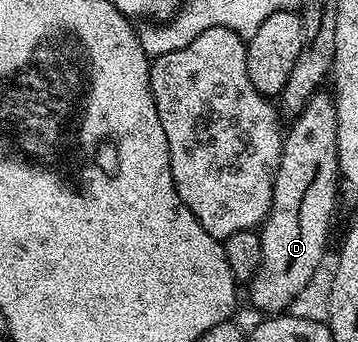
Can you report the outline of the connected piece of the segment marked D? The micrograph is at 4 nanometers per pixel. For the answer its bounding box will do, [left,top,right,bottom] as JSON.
[248,92,340,316]

